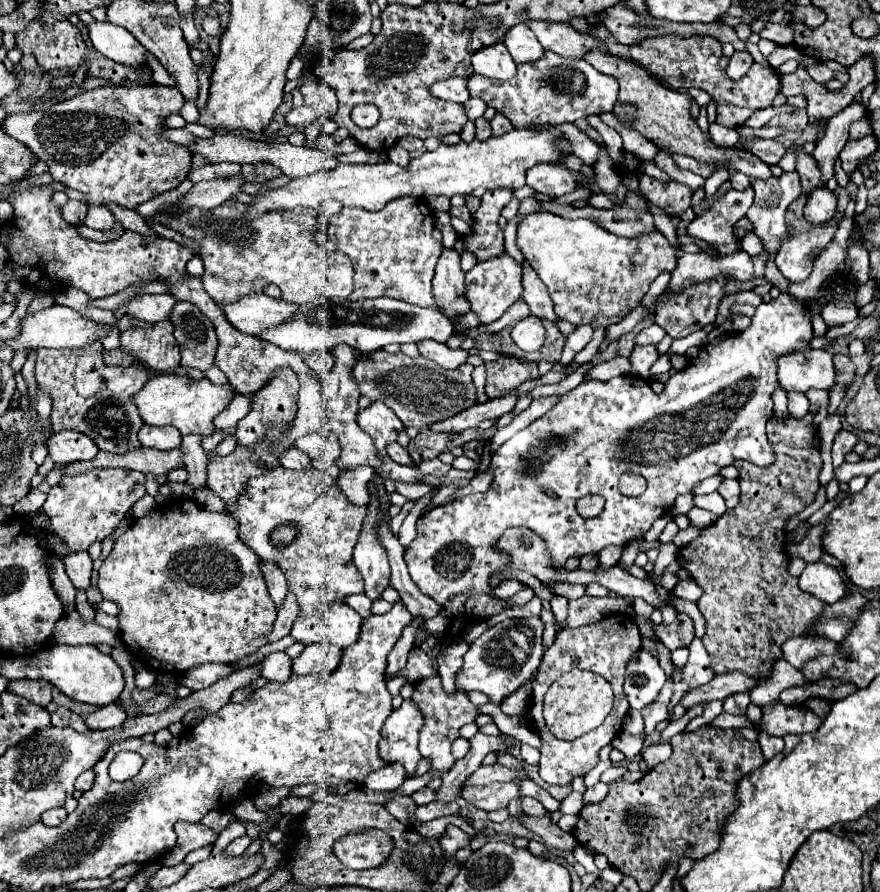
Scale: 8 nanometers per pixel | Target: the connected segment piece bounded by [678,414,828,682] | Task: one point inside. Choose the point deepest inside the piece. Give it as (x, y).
(752, 604)

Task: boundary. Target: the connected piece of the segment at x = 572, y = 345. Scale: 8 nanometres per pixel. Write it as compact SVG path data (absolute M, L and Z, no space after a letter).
M582 324L582 326L578 326L572 334L568 334L564 352L562 352L560 360L554 363L553 371L561 372L566 364L570 364L572 358L574 358L574 356L576 356L590 340L592 340L592 332L594 332L592 324Z

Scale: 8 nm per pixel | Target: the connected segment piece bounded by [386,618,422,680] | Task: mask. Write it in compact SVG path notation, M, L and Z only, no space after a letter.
M416 618L412 626L404 628L404 632L402 632L400 640L396 642L396 646L392 648L392 652L388 654L386 680L394 678L394 676L396 676L396 674L398 674L398 672L400 672L400 670L406 666L406 660L408 660L408 654L410 654L410 650L412 650L412 646L414 646L416 630L418 630L418 626L420 626L420 624L422 624L422 622L420 622L420 618Z

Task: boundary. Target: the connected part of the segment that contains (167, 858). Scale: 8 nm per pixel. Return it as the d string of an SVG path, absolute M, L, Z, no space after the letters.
M178 822L178 824L174 826L174 830L176 830L176 834L178 834L178 842L176 842L176 846L174 846L170 852L166 852L166 854L162 856L160 862L162 862L164 866L176 866L176 864L180 864L188 852L192 852L192 850L196 850L196 848L210 846L210 844L214 844L216 838L218 838L218 832L216 832L216 830L206 828L206 826L202 826L200 822L196 822L196 824Z

